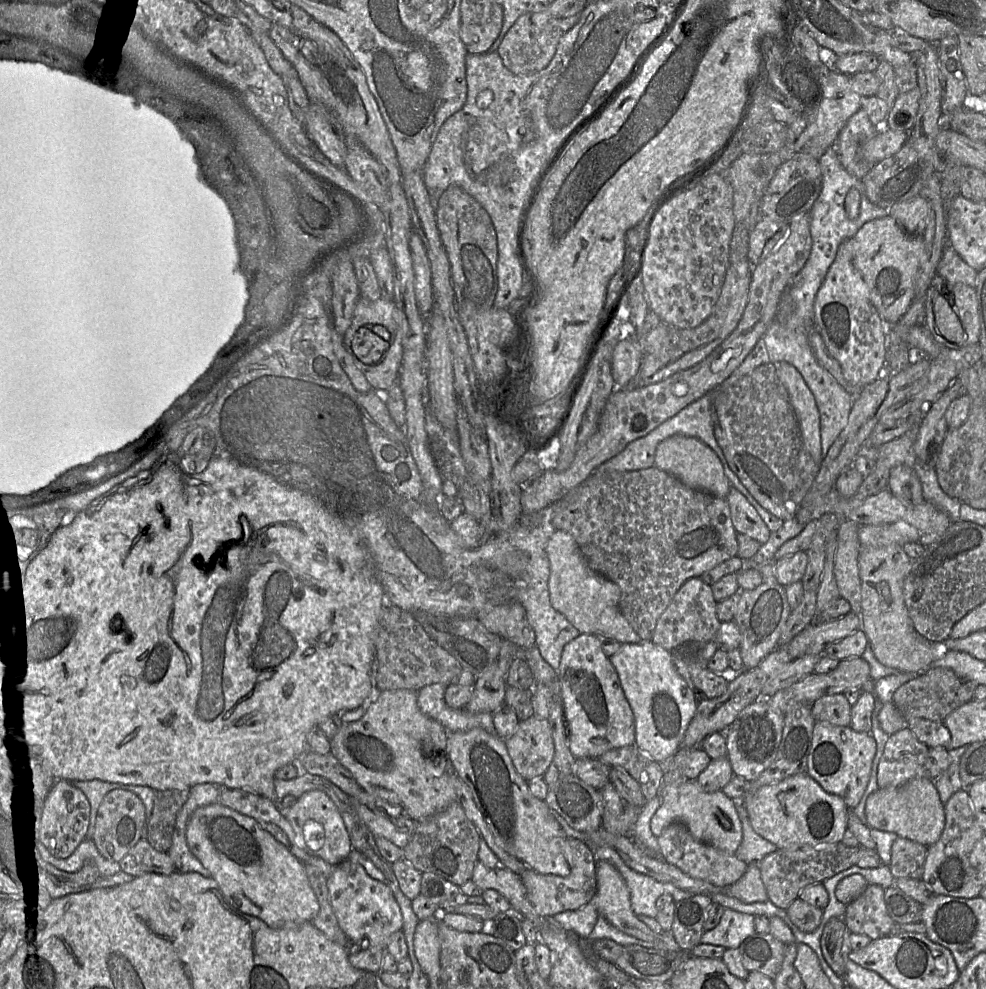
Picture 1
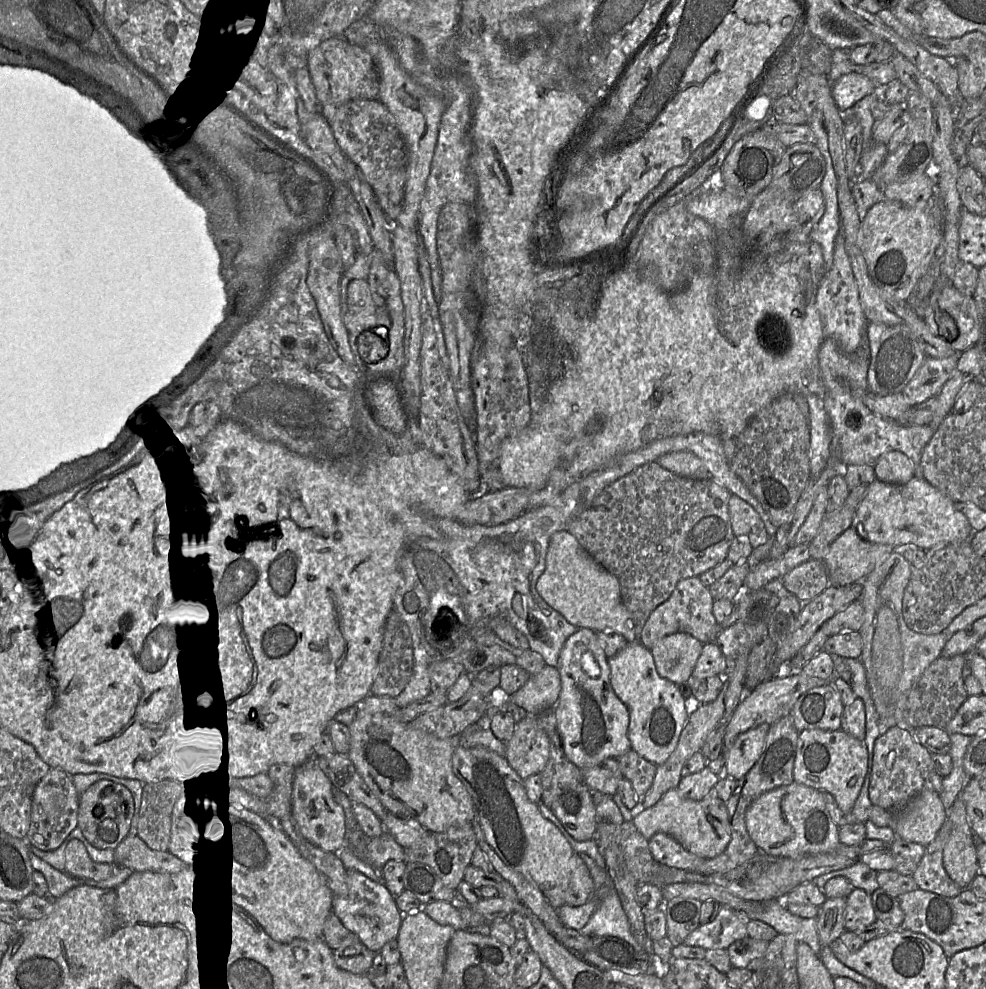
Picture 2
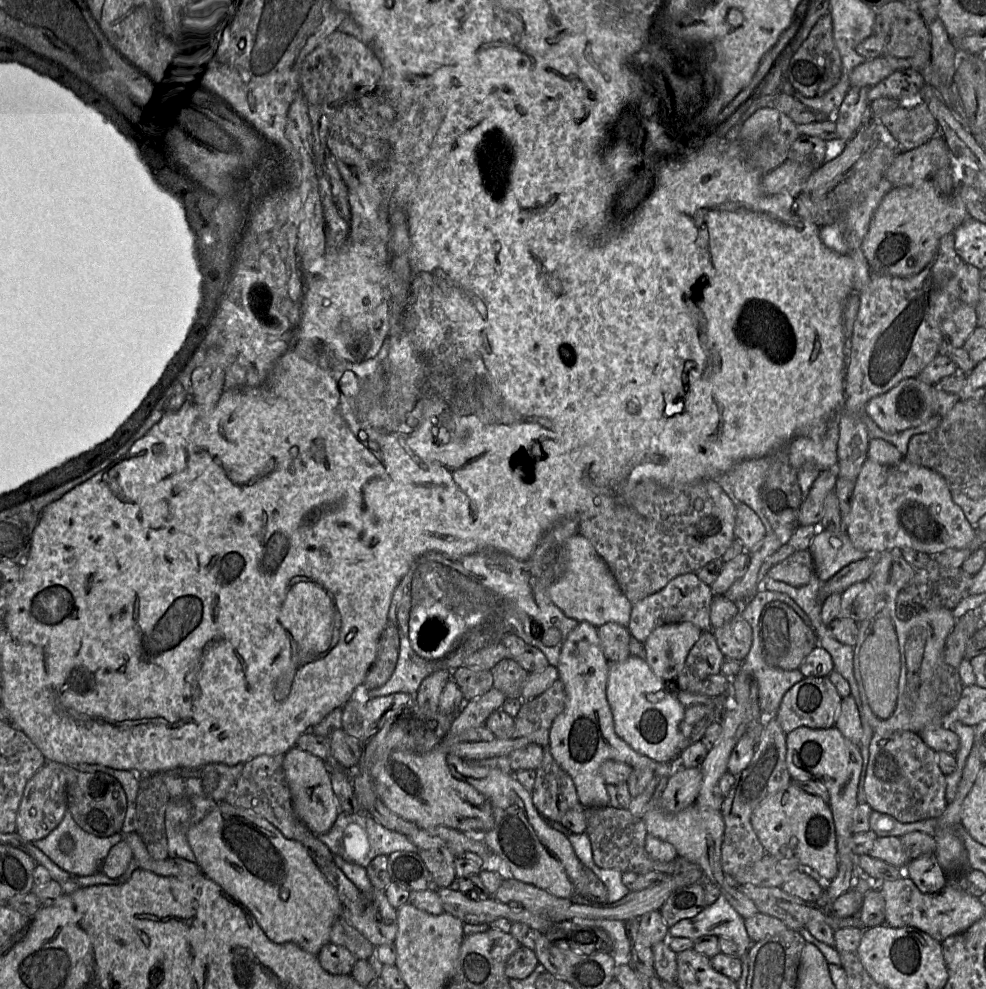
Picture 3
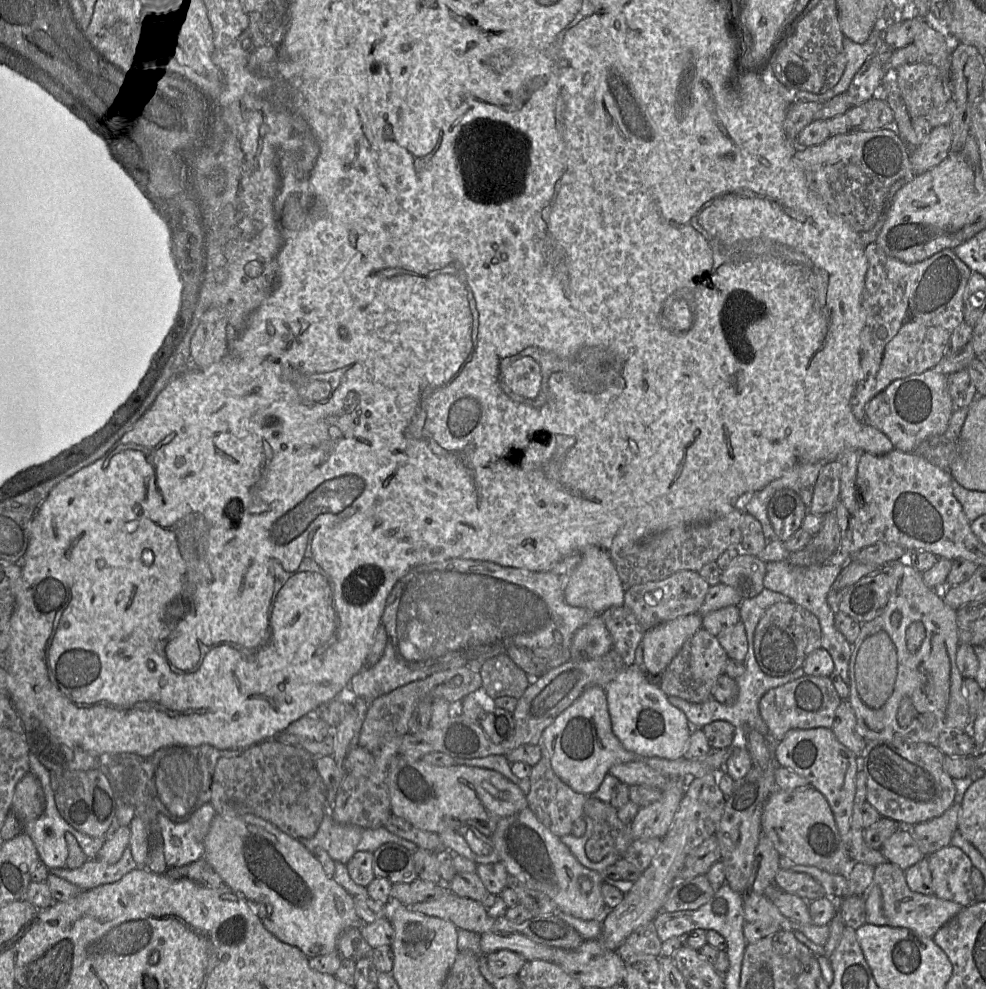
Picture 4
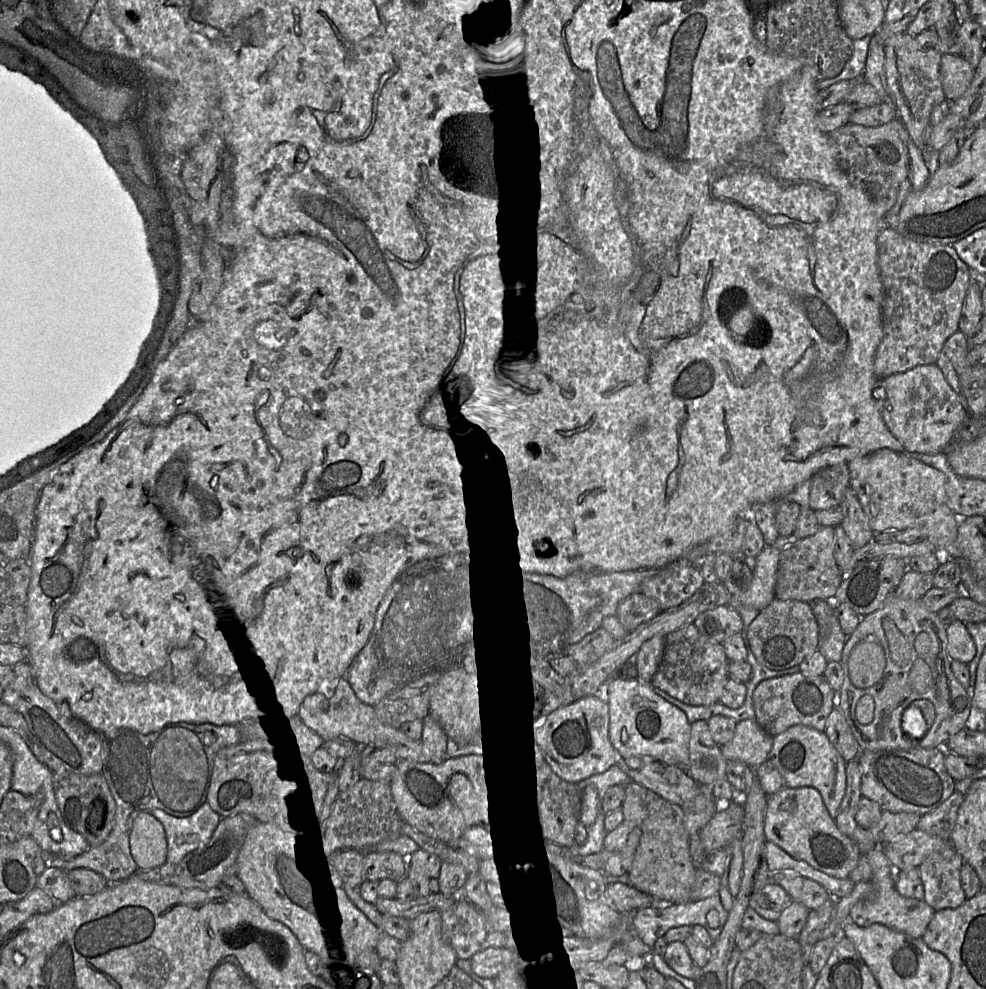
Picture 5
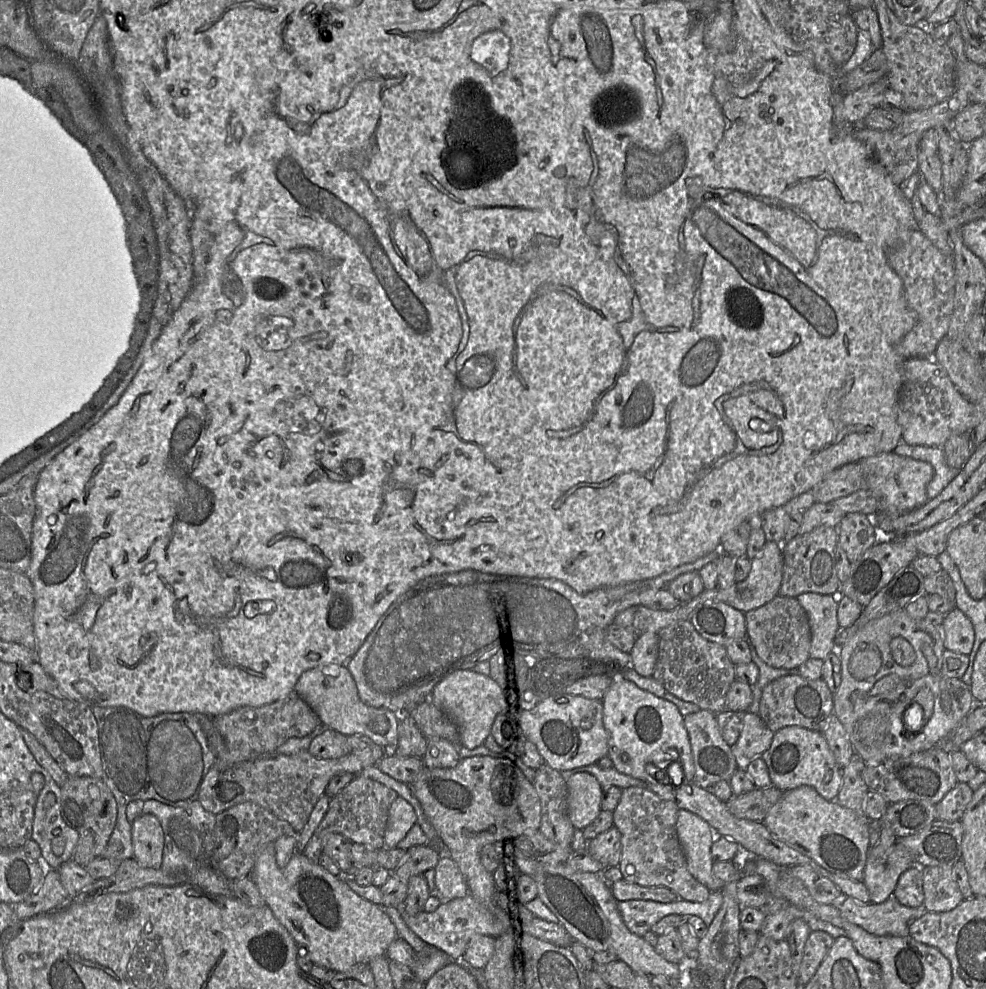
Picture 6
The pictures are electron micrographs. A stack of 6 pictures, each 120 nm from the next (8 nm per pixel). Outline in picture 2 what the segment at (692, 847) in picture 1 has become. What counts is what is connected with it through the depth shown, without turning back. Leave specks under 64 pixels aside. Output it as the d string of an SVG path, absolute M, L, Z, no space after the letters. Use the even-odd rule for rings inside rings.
M656 833L649 840L653 858L664 865L686 871L696 872L705 858L686 850L677 840L665 833Z

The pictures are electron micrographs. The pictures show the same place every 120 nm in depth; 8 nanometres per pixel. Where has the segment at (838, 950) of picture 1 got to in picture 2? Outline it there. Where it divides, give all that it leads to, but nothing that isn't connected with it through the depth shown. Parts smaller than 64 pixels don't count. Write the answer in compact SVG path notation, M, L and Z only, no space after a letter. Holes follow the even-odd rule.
M831 897L819 907L818 936L822 947L829 946L846 931L845 906L846 898Z

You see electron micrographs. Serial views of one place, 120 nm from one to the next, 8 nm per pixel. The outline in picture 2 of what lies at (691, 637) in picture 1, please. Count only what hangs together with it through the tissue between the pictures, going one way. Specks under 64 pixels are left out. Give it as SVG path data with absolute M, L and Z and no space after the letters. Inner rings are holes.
M699 577L680 580L669 598L658 605L649 615L640 633L641 644L650 649L663 637L678 632L690 634L703 644L715 641L721 625L713 616L713 601L709 589L703 585Z

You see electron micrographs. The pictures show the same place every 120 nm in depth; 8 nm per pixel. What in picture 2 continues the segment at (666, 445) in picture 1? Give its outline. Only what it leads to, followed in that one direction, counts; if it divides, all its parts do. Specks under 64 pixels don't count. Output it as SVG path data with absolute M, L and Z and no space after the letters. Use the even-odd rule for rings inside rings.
M670 452L660 456L656 462L663 468L682 477L700 480L711 479L708 469L691 452Z

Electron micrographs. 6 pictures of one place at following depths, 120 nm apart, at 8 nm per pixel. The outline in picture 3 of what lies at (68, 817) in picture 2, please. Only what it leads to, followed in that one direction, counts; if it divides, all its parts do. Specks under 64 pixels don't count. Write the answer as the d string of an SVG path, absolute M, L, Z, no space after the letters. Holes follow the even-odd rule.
M45 763L26 783L16 816L16 832L24 840L33 843L45 838L64 818L67 812L65 767L71 766Z

